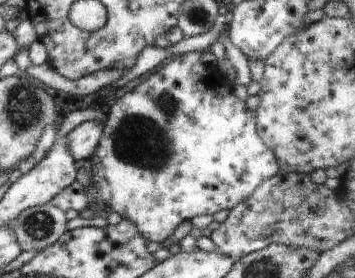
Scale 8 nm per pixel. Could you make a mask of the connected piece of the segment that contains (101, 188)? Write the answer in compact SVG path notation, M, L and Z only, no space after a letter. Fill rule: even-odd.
M199 51L174 55L111 106L109 114L106 114L101 140L90 158L93 178L89 188L75 181L49 204L63 212L73 209L85 215L88 214L87 206L101 202L121 218L133 222L148 242L161 245L169 244L170 236L184 220L200 214L213 215L219 210L231 210L280 169L275 154L257 134L255 111L249 110L246 101L235 96L233 86L228 84L216 63L201 62Z

